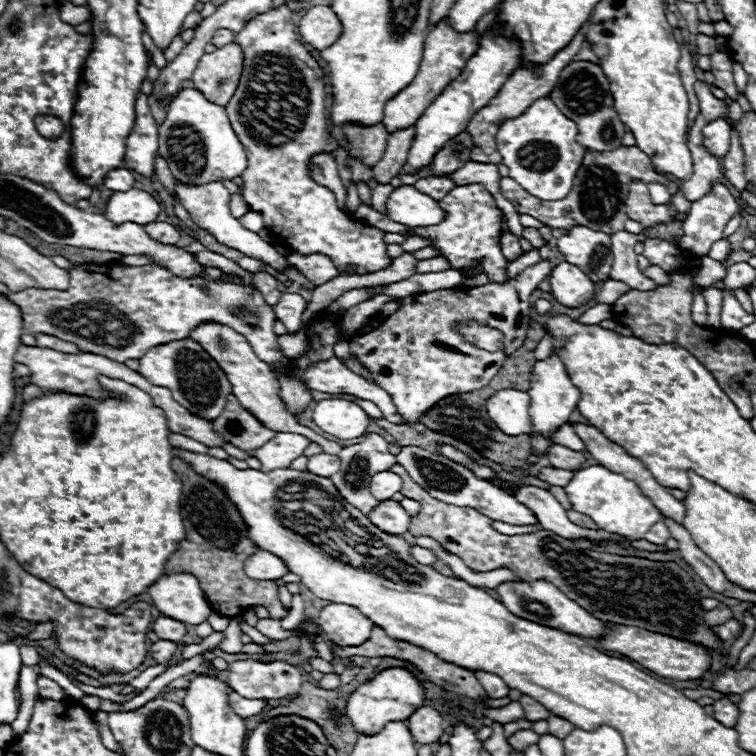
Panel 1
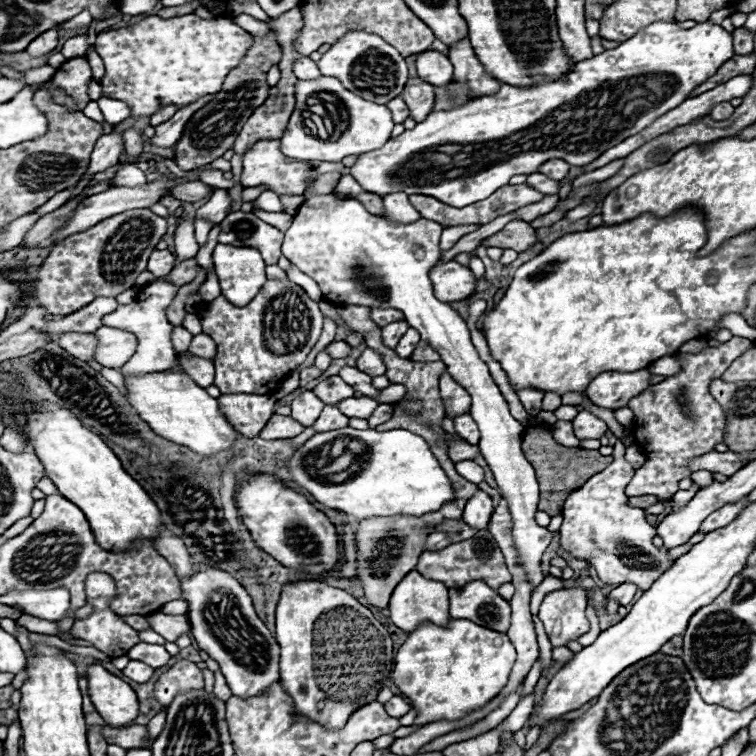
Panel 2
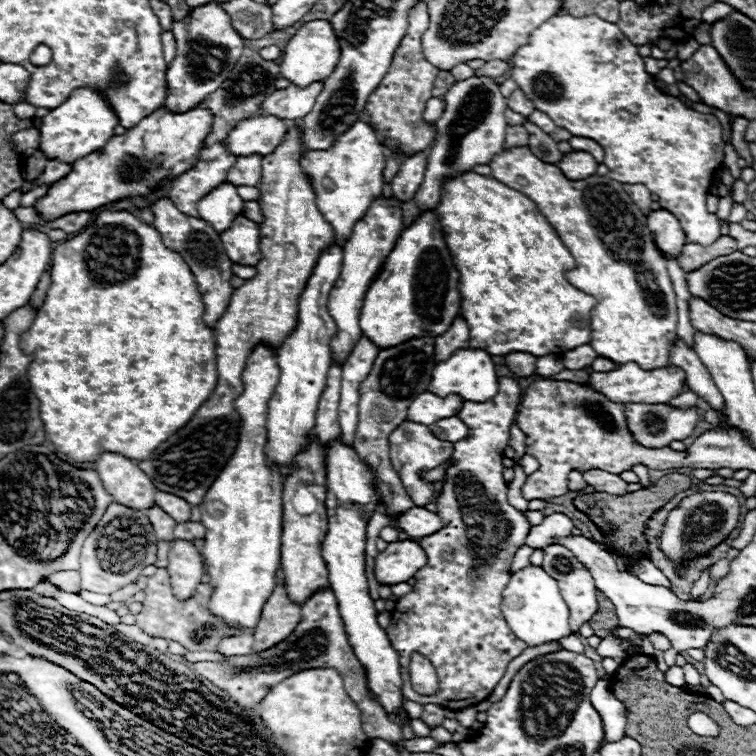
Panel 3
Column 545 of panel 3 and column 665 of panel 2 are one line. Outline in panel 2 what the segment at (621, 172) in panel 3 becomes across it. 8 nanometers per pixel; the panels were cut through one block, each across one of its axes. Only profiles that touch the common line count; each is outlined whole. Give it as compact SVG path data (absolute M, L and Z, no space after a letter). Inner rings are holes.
M654 22L648 28L640 30L638 36L622 42L618 48L582 60L560 80L542 82L530 88L502 84L494 96L474 98L452 110L430 112L426 120L418 122L412 130L404 130L404 134L388 140L382 148L362 154L352 166L350 174L366 192L380 196L392 192L426 194L448 206L464 208L468 204L484 200L500 186L506 186L512 176L536 172L546 160L560 158L570 166L590 164L590 160L596 160L602 152L606 152L606 148L612 148L614 144L626 140L626 136L634 136L658 116L682 104L682 100L686 100L698 84L706 82L726 60L730 60L730 56L734 56L732 44L732 34L726 32L720 24L700 22L694 28L684 30L678 28L676 22ZM442 144L476 144L476 162L472 164L474 154L470 152L468 156L462 156L466 162L456 164L456 160L450 160L450 164L438 164L430 158L430 148Z

